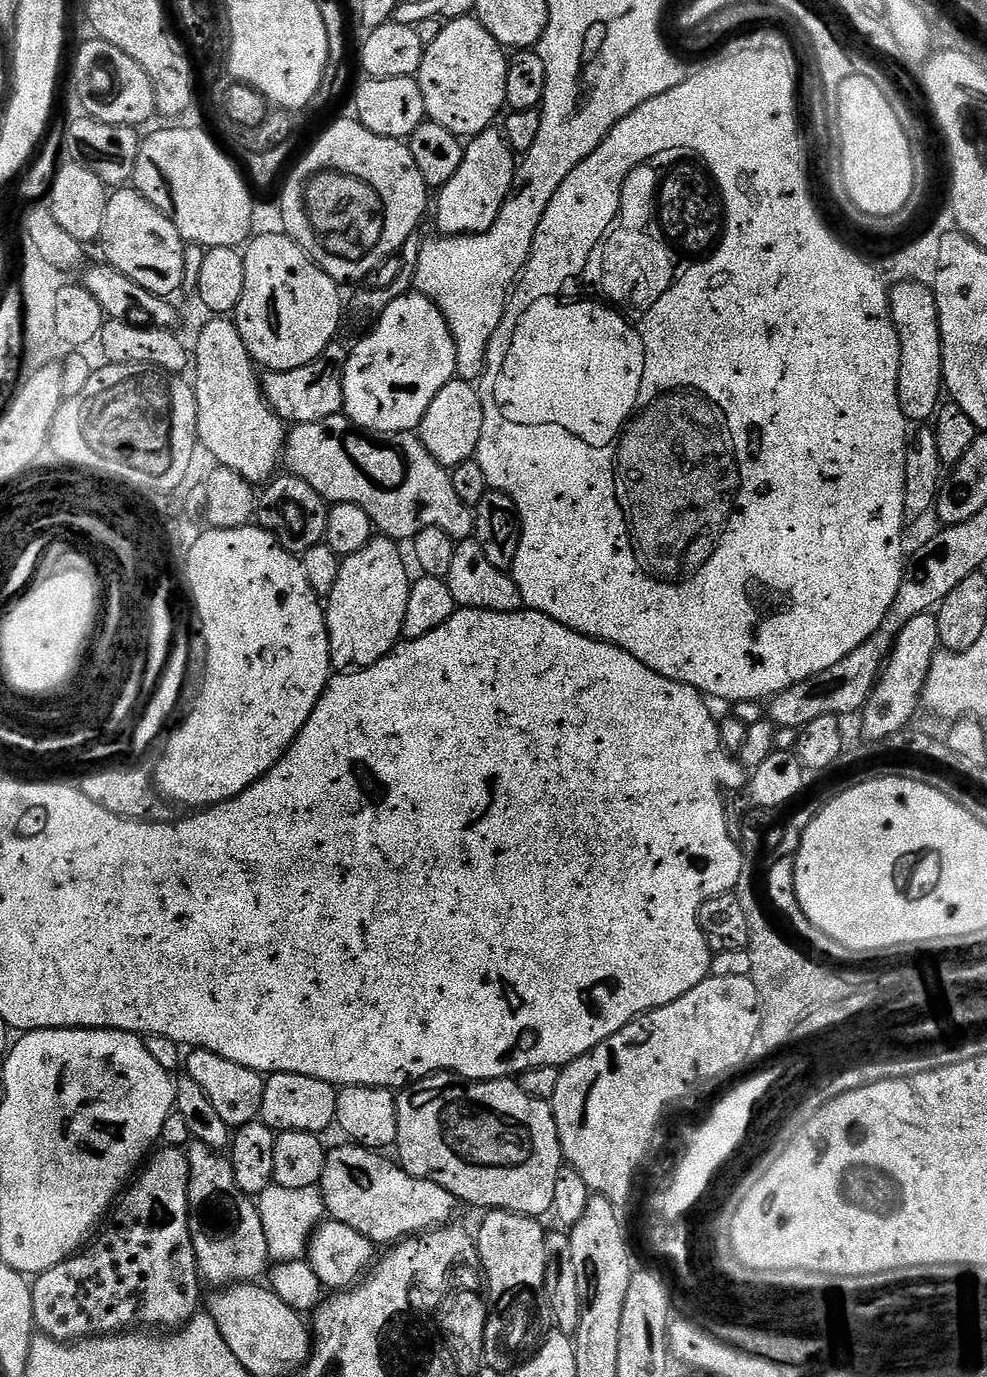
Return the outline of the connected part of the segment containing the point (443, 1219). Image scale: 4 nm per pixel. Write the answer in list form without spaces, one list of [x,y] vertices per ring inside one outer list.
[[[343,1143],[325,1155],[322,1178],[318,1185],[324,1193],[324,1207],[331,1219],[350,1226],[350,1230],[358,1230],[358,1234],[362,1234],[377,1246],[392,1246],[453,1223],[452,1215],[455,1214],[456,1208],[458,1209],[458,1201],[455,1196],[442,1190],[442,1186],[429,1180],[414,1178],[406,1169],[401,1168],[395,1159],[387,1160],[384,1157],[387,1155],[379,1151],[364,1148],[360,1144]]]

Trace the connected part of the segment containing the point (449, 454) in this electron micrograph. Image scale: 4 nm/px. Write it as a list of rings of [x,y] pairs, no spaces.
[[[453,378],[449,384],[442,386],[442,390],[438,390],[438,398],[430,402],[430,410],[426,410],[422,418],[418,435],[437,462],[451,470],[475,457],[482,438],[482,426],[483,408],[479,391],[469,381]]]

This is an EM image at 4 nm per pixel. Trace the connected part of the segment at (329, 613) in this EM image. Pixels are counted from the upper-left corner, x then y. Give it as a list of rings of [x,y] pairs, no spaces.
[[[377,535],[369,544],[362,546],[358,554],[350,554],[341,559],[338,582],[334,582],[332,592],[329,592],[326,597],[324,613],[328,623],[332,666],[337,673],[368,668],[401,643],[406,618],[406,602],[410,598],[412,586],[400,548],[401,545],[397,541]]]

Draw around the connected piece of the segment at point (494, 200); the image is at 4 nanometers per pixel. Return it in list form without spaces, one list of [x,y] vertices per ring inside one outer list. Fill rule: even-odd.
[[[499,127],[487,128],[482,134],[471,137],[467,141],[462,158],[462,166],[446,182],[443,188],[439,189],[437,198],[434,200],[434,212],[436,208],[436,232],[442,236],[476,236],[479,232],[490,230],[498,218],[498,214],[504,205],[504,199],[512,192],[512,185],[516,182],[516,169],[518,167],[517,153],[512,151],[508,145],[508,139],[504,136]]]

